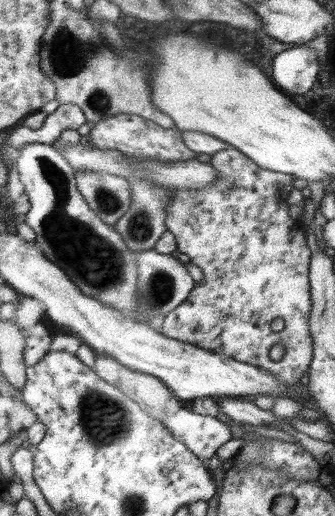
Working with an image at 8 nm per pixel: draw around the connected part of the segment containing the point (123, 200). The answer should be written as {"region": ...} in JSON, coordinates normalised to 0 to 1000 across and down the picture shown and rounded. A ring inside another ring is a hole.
{"region":[[[230,333],[227,360],[281,415],[337,438],[388,403],[385,353],[328,335]]]}

